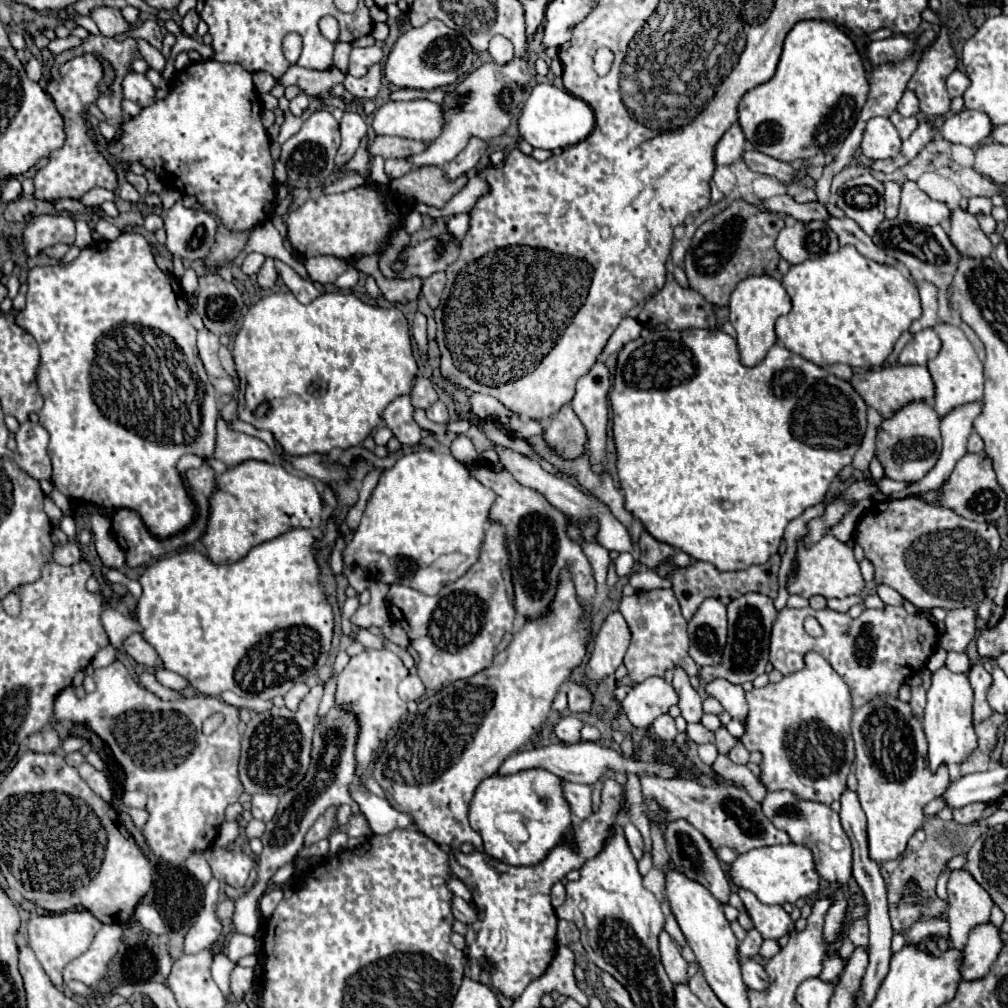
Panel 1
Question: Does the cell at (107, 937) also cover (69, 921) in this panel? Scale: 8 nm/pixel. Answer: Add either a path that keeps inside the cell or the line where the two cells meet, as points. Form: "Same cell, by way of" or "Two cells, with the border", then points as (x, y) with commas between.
Two cells, with the border (66, 985), (63, 979), (65, 967), (74, 958), (81, 956), (88, 950), (103, 925)

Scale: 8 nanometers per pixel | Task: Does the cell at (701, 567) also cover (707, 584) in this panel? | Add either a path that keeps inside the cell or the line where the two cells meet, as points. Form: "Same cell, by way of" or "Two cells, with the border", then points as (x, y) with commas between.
Same cell, by way of (701, 575)

